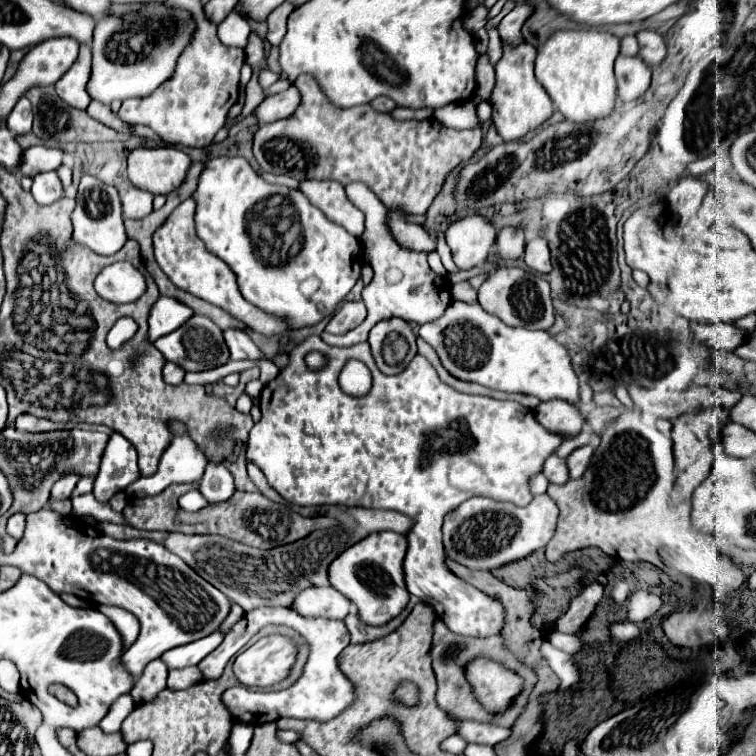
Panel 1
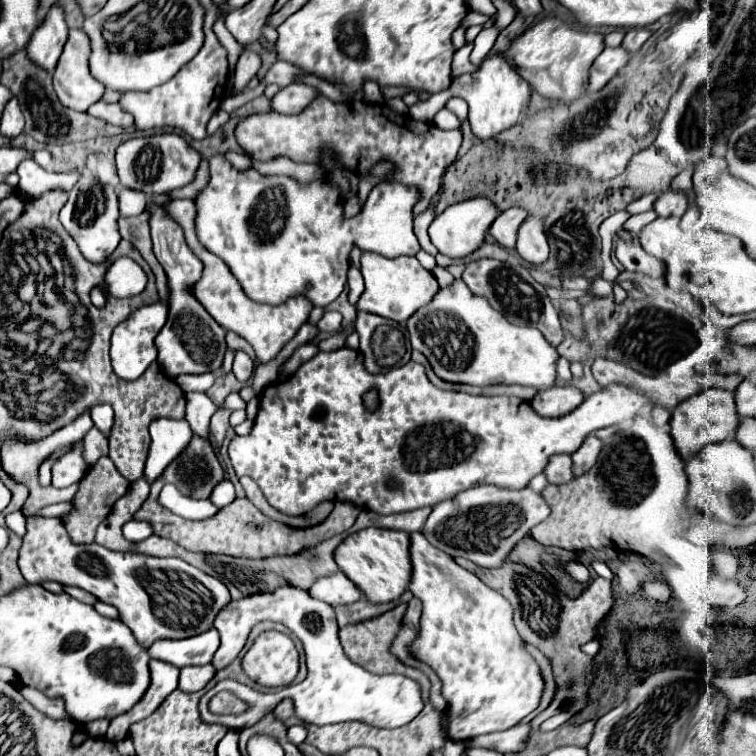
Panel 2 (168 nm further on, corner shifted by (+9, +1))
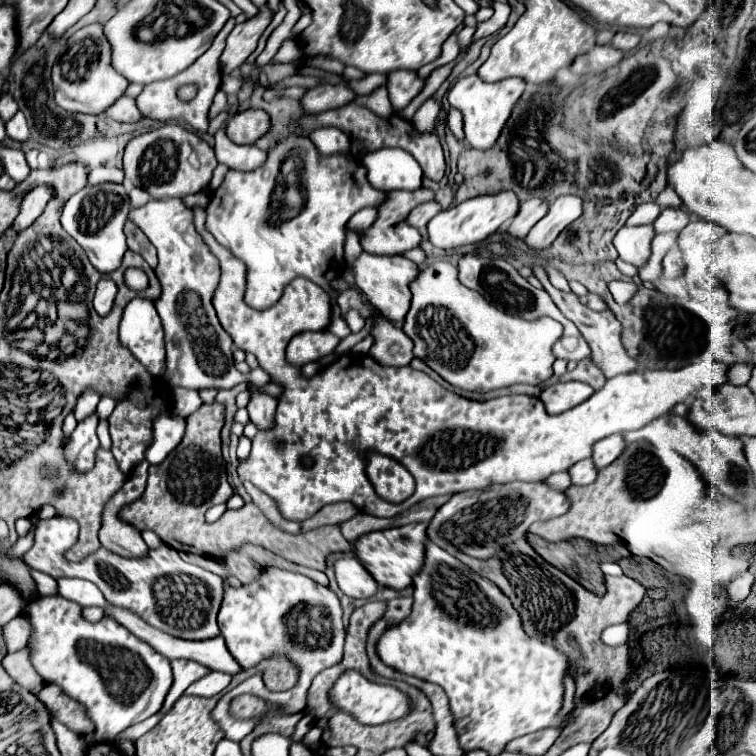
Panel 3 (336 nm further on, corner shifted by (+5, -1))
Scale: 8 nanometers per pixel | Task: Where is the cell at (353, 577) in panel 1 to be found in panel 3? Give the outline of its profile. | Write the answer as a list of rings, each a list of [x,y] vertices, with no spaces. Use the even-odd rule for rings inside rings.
[[[408,524],[400,528],[368,532],[354,542],[354,556],[370,572],[370,576],[384,588],[404,590],[412,584],[412,578],[420,572],[424,564],[424,540],[428,524]]]

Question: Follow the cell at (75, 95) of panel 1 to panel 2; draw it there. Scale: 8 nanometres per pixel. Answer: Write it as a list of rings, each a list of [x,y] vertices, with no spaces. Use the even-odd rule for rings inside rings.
[[[72,28],[68,34],[68,42],[64,44],[64,52],[56,64],[54,70],[54,90],[58,94],[58,100],[62,102],[62,106],[78,110],[78,112],[86,112],[94,102],[102,100],[104,96],[104,84],[98,82],[92,74],[90,74],[90,66],[88,66],[88,58],[90,58],[90,38],[84,30],[76,30]]]

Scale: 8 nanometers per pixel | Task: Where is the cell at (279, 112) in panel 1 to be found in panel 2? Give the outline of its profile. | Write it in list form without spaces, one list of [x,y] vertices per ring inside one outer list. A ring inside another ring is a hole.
[[[290,84],[272,98],[272,110],[280,114],[300,114],[320,92],[308,84]]]

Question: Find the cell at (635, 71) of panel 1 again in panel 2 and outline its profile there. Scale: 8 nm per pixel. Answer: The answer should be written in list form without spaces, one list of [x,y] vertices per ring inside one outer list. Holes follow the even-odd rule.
[[[618,46],[618,48],[604,48],[602,54],[590,66],[586,92],[600,90],[622,66],[626,66],[628,60],[630,60],[630,54],[626,50],[622,50],[622,46]]]

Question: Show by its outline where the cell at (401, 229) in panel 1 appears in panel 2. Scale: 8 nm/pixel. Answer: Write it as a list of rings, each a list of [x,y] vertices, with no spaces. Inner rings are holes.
[[[224,156],[210,160],[210,182],[196,198],[198,210],[198,238],[220,256],[232,274],[242,284],[248,298],[262,304],[282,304],[294,294],[306,294],[314,306],[328,306],[334,302],[346,284],[348,254],[356,246],[386,258],[416,256],[420,244],[412,232],[412,208],[420,198],[416,186],[400,182],[382,182],[368,194],[362,212],[356,218],[344,218],[344,202],[338,186],[328,180],[314,180],[302,184],[288,176],[262,176],[256,170],[236,170]]]

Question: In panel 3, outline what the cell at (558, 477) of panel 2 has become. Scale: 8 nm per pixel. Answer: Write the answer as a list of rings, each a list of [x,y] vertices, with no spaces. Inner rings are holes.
[[[586,458],[586,460],[578,462],[578,464],[574,464],[574,466],[568,470],[568,474],[570,474],[570,478],[572,478],[572,484],[584,486],[584,484],[592,484],[592,482],[596,480],[596,474],[598,474],[598,472],[596,472],[592,460]]]

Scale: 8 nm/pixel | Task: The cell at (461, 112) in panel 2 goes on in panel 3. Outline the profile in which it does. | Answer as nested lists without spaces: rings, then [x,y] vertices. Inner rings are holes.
[[[451,107],[451,112],[449,111],[450,116],[450,130],[456,136],[457,139],[464,139],[463,131],[463,116],[461,112],[453,107]]]

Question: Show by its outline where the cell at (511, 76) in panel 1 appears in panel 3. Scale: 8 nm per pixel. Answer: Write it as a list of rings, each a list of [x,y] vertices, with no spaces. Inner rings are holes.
[[[466,76],[456,80],[456,84],[450,88],[448,102],[450,106],[462,110],[464,114],[464,132],[466,140],[472,148],[488,150],[496,144],[502,128],[506,126],[506,120],[510,118],[510,112],[514,110],[514,104],[520,100],[524,92],[524,80],[522,78],[504,78],[500,82],[484,82],[478,76]]]

